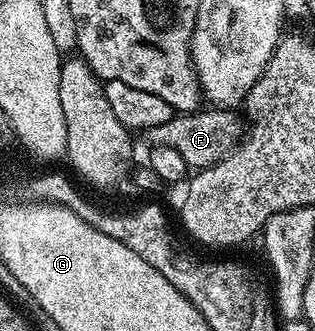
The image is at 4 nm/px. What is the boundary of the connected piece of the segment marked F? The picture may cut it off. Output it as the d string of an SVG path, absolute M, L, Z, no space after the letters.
M203 107L193 113L179 113L172 115L165 123L146 130L145 137L148 146L164 145L177 151L177 155L185 159L188 170L212 169L224 161L245 136L244 118L240 114L239 118L235 112L231 107Z

